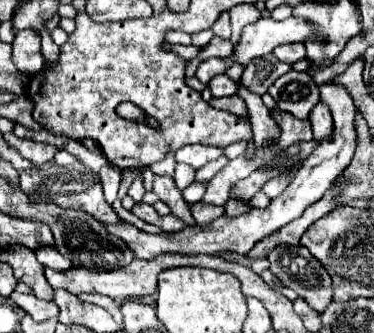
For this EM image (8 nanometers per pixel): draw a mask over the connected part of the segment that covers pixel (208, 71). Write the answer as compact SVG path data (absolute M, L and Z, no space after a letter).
M209 58L209 60L205 60L205 62L199 64L199 68L197 68L197 78L199 78L203 84L207 84L213 76L225 74L231 64L233 64L231 58Z

